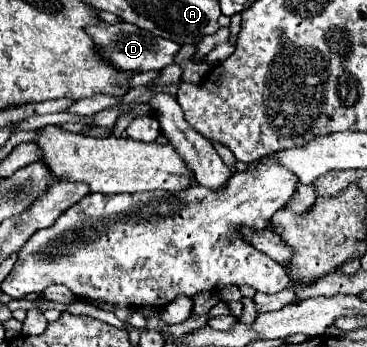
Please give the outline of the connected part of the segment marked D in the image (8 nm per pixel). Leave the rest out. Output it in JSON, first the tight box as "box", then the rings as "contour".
{"box":[89,23,179,71],"contour":[[[99,23],[95,27],[89,27],[89,35],[95,39],[95,43],[101,49],[101,55],[113,63],[115,67],[119,67],[121,71],[149,71],[149,69],[163,69],[167,65],[173,63],[173,57],[177,55],[179,47],[177,43],[163,39],[163,37],[155,37],[149,31],[137,27],[137,25],[129,25],[129,23],[117,23],[117,25],[109,25],[109,23]]]}

